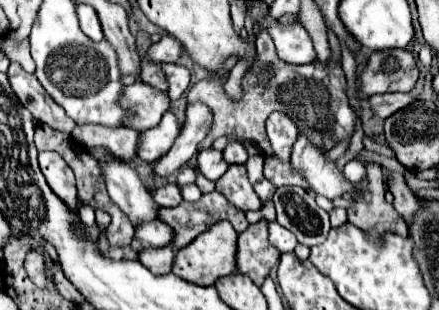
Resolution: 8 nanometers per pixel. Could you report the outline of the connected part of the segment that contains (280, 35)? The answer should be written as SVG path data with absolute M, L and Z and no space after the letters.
M265 16L261 22L261 28L267 30L275 42L277 56L283 58L287 64L309 64L317 58L313 42L309 32L301 24L277 24L271 16Z

